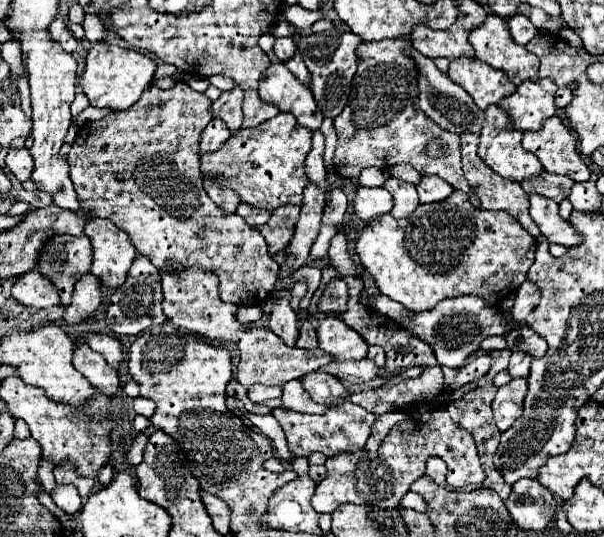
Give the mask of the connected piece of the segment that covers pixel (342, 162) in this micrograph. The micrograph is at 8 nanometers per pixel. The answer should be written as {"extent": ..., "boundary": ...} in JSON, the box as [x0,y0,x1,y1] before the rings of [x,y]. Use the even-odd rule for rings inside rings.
{"extent":[333,37,473,195],"boundary":[[[407,37],[361,43],[357,47],[359,67],[353,77],[351,97],[343,113],[333,119],[337,131],[337,149],[333,157],[335,173],[341,177],[357,177],[365,167],[389,169],[395,163],[409,163],[421,175],[439,175],[455,189],[471,195],[473,191],[461,171],[459,135],[443,131],[421,109],[413,107],[417,95],[415,65],[405,55],[405,47],[411,47]],[[431,141],[439,141],[445,151],[437,157],[429,157],[425,147]]]}

